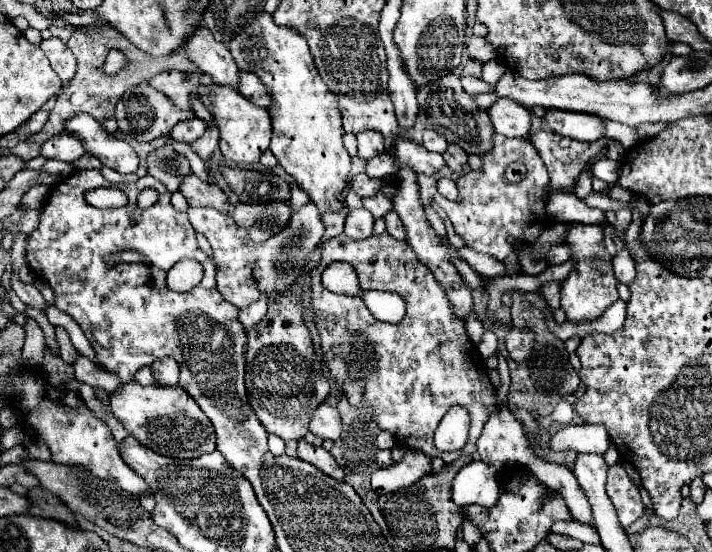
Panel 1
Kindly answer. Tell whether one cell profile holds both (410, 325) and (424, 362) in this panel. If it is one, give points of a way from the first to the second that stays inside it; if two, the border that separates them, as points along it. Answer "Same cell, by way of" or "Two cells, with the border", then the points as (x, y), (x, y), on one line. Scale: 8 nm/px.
Same cell, by way of (422, 343)

